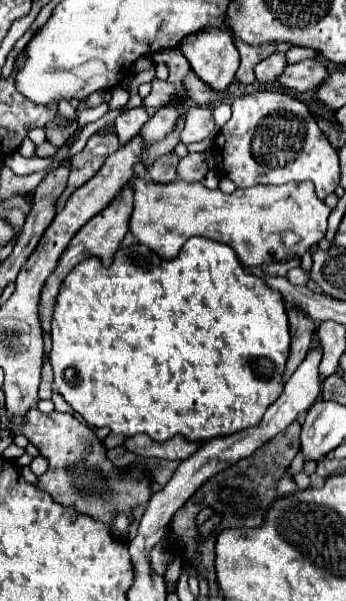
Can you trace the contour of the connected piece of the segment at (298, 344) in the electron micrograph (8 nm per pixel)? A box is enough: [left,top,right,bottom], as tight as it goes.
[282,308,316,382]

